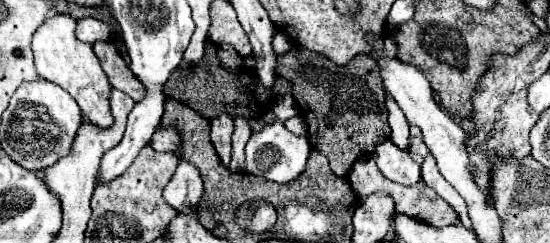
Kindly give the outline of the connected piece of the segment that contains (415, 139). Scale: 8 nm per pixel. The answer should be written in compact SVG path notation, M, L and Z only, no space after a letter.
M410 125L410 145L408 145L408 153L410 155L420 155L420 157L428 157L430 149L424 145L424 137L420 133L420 129Z

